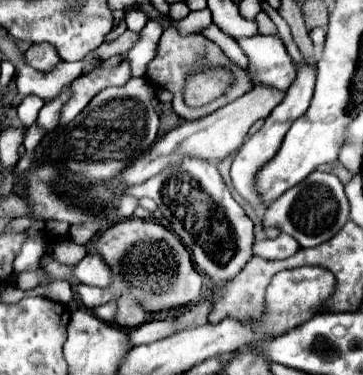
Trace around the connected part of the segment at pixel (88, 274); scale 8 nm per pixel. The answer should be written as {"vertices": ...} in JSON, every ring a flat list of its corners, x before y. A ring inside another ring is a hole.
{"vertices":[[89,253,81,259,81,263,75,267,73,275,81,279,85,285,95,285,95,287,111,287,113,285,113,273,109,271,111,267,101,261,99,253]]}

